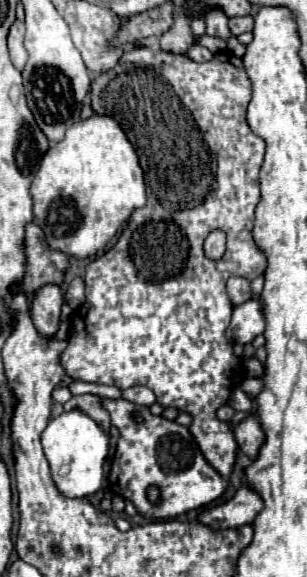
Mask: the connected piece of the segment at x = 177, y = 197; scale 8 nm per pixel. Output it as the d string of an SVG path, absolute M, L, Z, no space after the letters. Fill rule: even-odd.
M136 45L132 51L128 51L128 53L124 53L120 57L120 61L118 61L118 65L114 69L108 69L106 73L100 73L92 81L90 93L92 93L92 109L94 109L94 113L96 115L114 117L114 121L118 121L122 125L128 141L134 145L134 149L138 153L138 159L140 159L140 165L142 165L142 171L144 171L148 201L146 201L146 205L142 209L136 209L132 213L126 229L122 231L122 235L118 239L118 243L110 251L106 251L102 257L98 257L98 259L94 259L94 261L90 261L86 265L86 275L84 275L84 281L86 281L86 303L72 317L72 333L68 337L68 347L62 353L62 367L66 369L66 375L76 379L76 381L116 385L122 391L132 387L132 385L146 385L146 387L150 387L156 393L158 403L162 403L164 407L176 407L180 411L190 413L194 417L194 421L190 425L190 431L192 431L200 451L204 453L206 461L222 477L228 479L230 473L232 473L232 467L234 467L234 457L236 457L236 447L238 445L236 445L236 439L234 439L232 429L228 427L228 423L222 423L222 421L216 419L216 409L228 401L228 397L230 397L230 387L228 385L234 385L234 383L240 381L238 369L236 369L240 361L234 357L232 345L228 343L228 339L224 335L224 331L226 331L226 327L230 323L230 317L232 317L232 303L226 297L226 279L232 277L232 275L262 275L264 269L266 269L266 257L256 247L256 243L252 239L252 233L250 233L250 227L254 223L254 207L260 201L258 171L260 171L262 157L264 157L264 141L260 137L256 137L250 131L248 123L246 123L246 107L248 107L248 101L250 101L250 95L252 95L250 81L246 77L246 71L244 71L244 65L242 65L240 57L236 57L230 51L220 51L210 61L196 63L196 61L192 61L186 55L176 55L176 53L162 51L162 49L160 51L152 51L152 49L144 47L144 45ZM214 229L222 229L226 233L226 253L224 253L224 257L220 261L208 259L204 255L204 249L202 249L204 239Z

